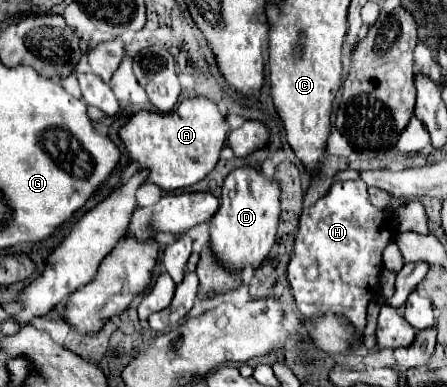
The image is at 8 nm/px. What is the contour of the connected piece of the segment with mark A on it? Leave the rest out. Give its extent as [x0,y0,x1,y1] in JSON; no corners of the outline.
[120,97,228,191]

